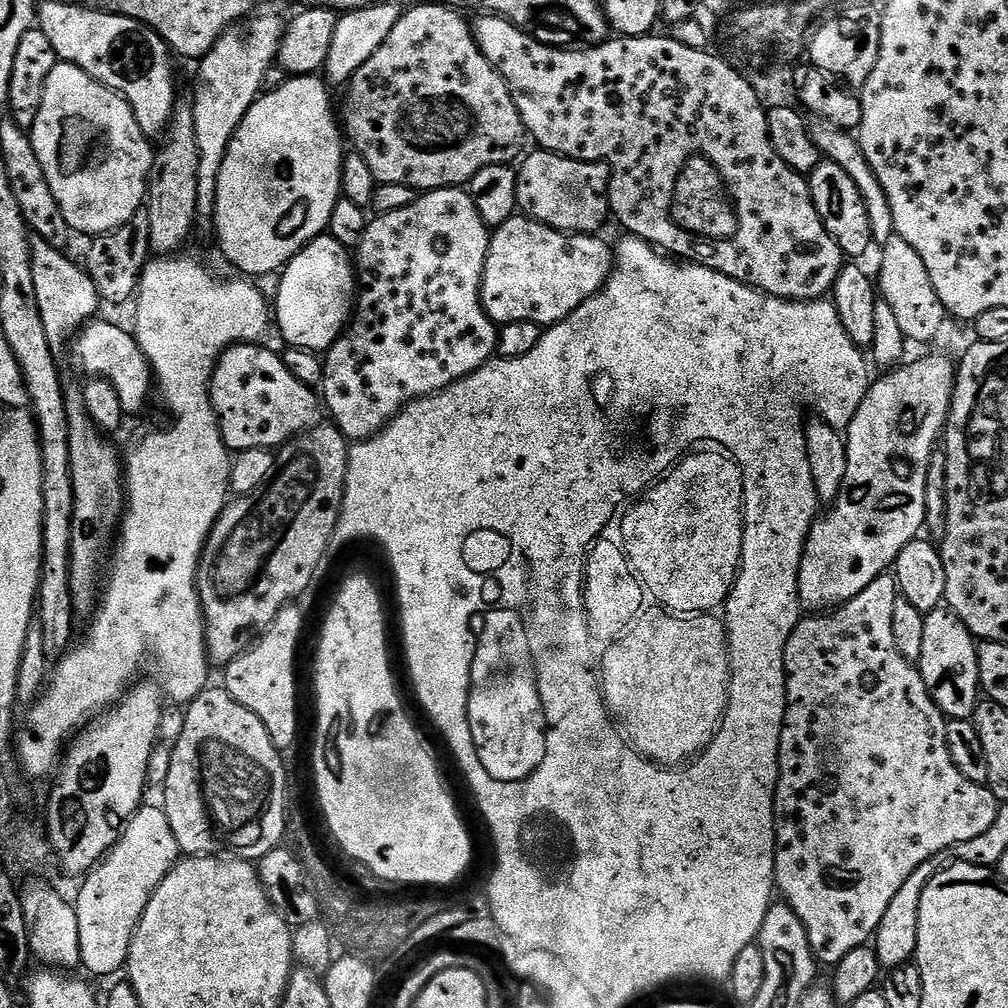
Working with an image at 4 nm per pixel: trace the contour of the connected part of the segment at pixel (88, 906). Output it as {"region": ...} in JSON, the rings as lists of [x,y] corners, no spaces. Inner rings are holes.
{"region":[[[142,806],[129,818],[118,842],[104,855],[103,860],[83,877],[84,885],[74,896],[78,914],[78,942],[83,971],[96,976],[108,976],[128,963],[130,942],[136,933],[140,915],[146,910],[152,892],[170,874],[182,853],[170,830],[170,818],[163,807]]]}

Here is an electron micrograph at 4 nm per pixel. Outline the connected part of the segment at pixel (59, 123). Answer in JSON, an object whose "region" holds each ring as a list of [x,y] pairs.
{"region":[[[56,63],[54,70],[50,70],[50,78],[46,78],[42,106],[30,135],[34,154],[38,154],[42,170],[46,170],[46,182],[50,182],[50,190],[54,190],[54,198],[58,198],[58,206],[62,206],[62,214],[66,214],[66,222],[73,233],[113,232],[145,207],[148,176],[152,172],[153,141],[138,126],[138,118],[134,118],[128,101],[102,82],[90,78],[86,70],[73,64]]]}

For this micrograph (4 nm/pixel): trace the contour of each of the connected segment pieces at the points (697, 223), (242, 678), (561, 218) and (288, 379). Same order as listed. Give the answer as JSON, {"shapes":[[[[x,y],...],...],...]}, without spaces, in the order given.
{"shapes":[[[[704,154],[704,162],[688,162],[680,166],[676,174],[680,174],[680,188],[676,200],[676,230],[690,238],[692,244],[720,248],[720,244],[728,242],[728,234],[734,234],[734,218],[724,208],[724,190],[732,188],[724,178],[718,162],[710,154]]],[[[285,606],[252,647],[223,669],[223,687],[250,714],[258,714],[262,726],[266,726],[266,734],[270,734],[274,746],[281,750],[294,747],[300,732],[300,712],[296,709],[296,651],[303,632],[303,614],[296,606]]],[[[535,150],[523,157],[524,165],[519,165],[518,194],[516,202],[519,211],[560,232],[577,234],[596,234],[607,220],[610,220],[608,206],[607,164],[591,164],[585,160],[571,160],[556,152]]],[[[234,344],[216,361],[210,389],[212,408],[220,423],[224,444],[233,453],[251,448],[279,449],[301,432],[308,431],[322,416],[321,397],[298,382],[298,378],[286,370],[283,359],[264,347]]]]}

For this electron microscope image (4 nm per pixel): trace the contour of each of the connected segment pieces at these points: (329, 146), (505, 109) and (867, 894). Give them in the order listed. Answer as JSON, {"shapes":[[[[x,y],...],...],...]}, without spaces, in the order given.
{"shapes":[[[[316,74],[285,79],[282,86],[278,86],[272,92],[264,92],[259,99],[253,102],[245,117],[242,118],[241,124],[237,126],[232,141],[229,142],[221,172],[218,174],[214,240],[220,243],[225,258],[240,271],[237,273],[245,277],[257,278],[262,275],[279,273],[313,239],[325,235],[330,222],[330,214],[334,214],[334,206],[342,199],[340,187],[346,155],[346,148],[343,148],[343,144],[346,144],[346,140],[342,135],[341,125],[338,123],[337,109],[336,112],[332,109],[332,96],[328,91],[330,91],[329,85]]],[[[438,2],[420,4],[417,8],[409,7],[400,17],[398,26],[390,30],[390,38],[386,38],[386,42],[382,42],[382,46],[378,46],[378,50],[370,54],[370,58],[353,74],[346,85],[348,97],[344,100],[344,112],[342,108],[342,128],[354,151],[366,158],[366,166],[370,166],[377,185],[401,184],[417,190],[464,186],[474,178],[474,174],[478,174],[478,170],[491,164],[512,164],[515,156],[521,155],[520,143],[526,140],[526,133],[524,124],[520,121],[518,106],[514,106],[512,91],[502,74],[498,74],[495,66],[482,54],[476,37],[472,35],[472,24],[460,16],[463,15],[457,9],[447,8]]],[[[885,574],[874,578],[874,582],[870,582],[870,586],[866,586],[866,590],[862,590],[862,594],[854,597],[849,604],[827,614],[812,614],[801,619],[784,651],[788,705],[780,735],[780,777],[776,787],[776,888],[779,895],[780,892],[784,895],[781,896],[783,903],[789,904],[794,914],[802,918],[812,953],[821,965],[834,966],[842,962],[850,950],[865,947],[875,937],[882,914],[886,914],[894,894],[902,890],[906,878],[910,878],[910,874],[914,874],[922,862],[934,858],[934,854],[942,854],[942,850],[950,850],[950,846],[958,846],[958,842],[970,842],[970,838],[986,834],[986,830],[994,826],[994,818],[998,818],[1001,805],[1001,801],[987,786],[970,782],[970,778],[966,778],[966,774],[954,766],[954,758],[950,758],[950,746],[946,746],[948,720],[938,710],[934,698],[930,698],[930,690],[926,690],[926,682],[922,682],[919,667],[913,661],[902,658],[902,654],[898,654],[898,646],[894,646],[894,630],[890,630],[890,625],[897,599],[895,575]]]]}

